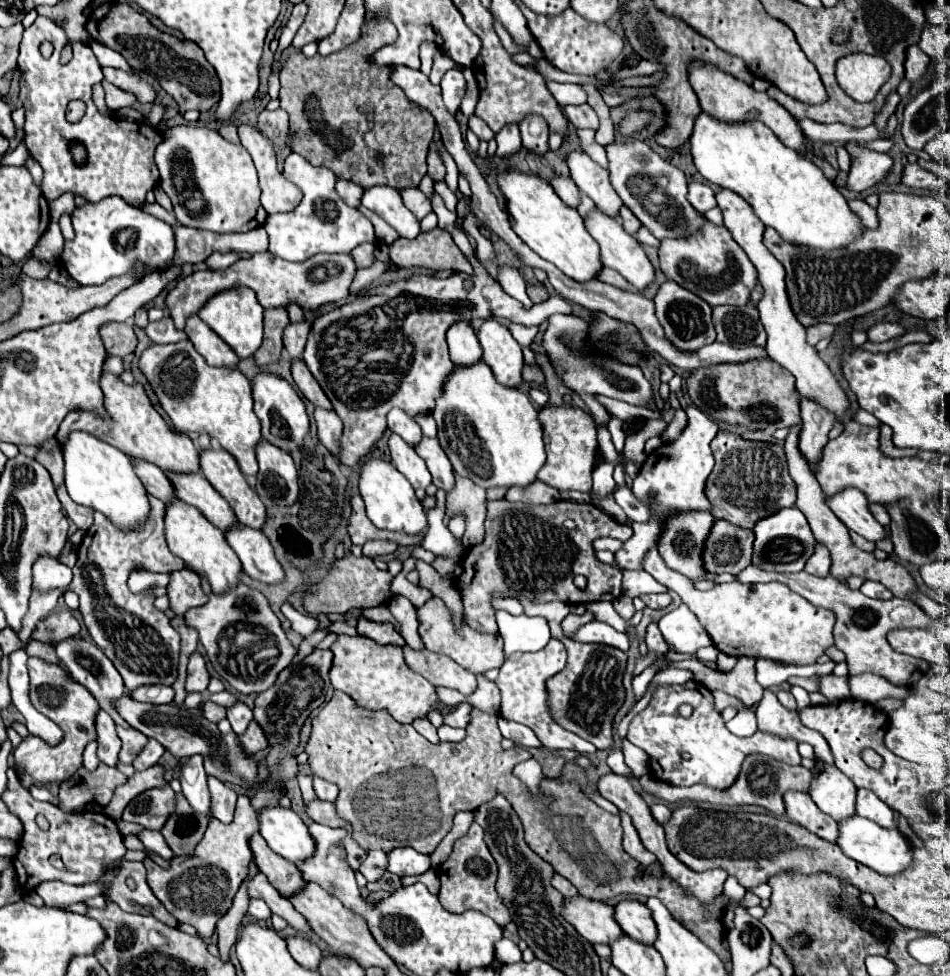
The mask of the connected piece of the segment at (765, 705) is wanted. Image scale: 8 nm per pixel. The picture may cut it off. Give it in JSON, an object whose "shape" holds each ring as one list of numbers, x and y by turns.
{"shape":[[765,689,763,701,759,703,759,709,755,709,755,713,757,713,761,731,767,731,767,733,773,733,779,737,793,737,795,741,807,741,809,745,815,747,817,757,821,757,827,763,833,763,831,749,829,749,827,741,823,739,823,735,815,733,813,729,803,727,797,711,785,709,773,691]]}

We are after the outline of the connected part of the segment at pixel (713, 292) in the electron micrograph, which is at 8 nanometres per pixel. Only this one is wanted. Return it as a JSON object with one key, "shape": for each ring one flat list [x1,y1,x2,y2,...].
{"shape":[[705,221,705,225,689,237,661,241,661,245,659,245,659,267,667,279,693,291,697,297,707,301,711,307,715,307,715,305,747,305,749,293,757,283,757,271,753,269,745,251,733,241,733,237,729,237,729,231,723,225,717,227,709,221]]}

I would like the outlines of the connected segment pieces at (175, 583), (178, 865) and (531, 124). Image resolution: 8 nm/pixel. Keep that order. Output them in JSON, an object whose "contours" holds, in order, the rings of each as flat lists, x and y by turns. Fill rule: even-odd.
{"contours":[[[189,569,173,571,167,589,169,589,167,597,171,601,171,611,175,611,175,615,185,615,187,609,201,607,209,601,209,597,201,589,199,575]],[[239,795,235,819,225,825,217,819,209,821,203,839,197,843,191,857,173,857,169,869,159,867,151,859,145,859,147,883,155,897,165,905,165,909,179,921,197,929,197,933,207,939,213,935,217,921,229,911,239,885,249,875,249,863,253,853,249,853,249,833,257,831,257,811,251,807,249,797]],[[529,115,519,123,523,147,533,149,533,153,547,153,549,151,549,125,539,115]]]}

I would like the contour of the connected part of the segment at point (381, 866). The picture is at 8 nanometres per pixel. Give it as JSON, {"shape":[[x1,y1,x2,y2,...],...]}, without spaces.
{"shape":[[369,851,365,863,361,865,361,873,369,883,377,883,387,873,387,853,385,851]]}

